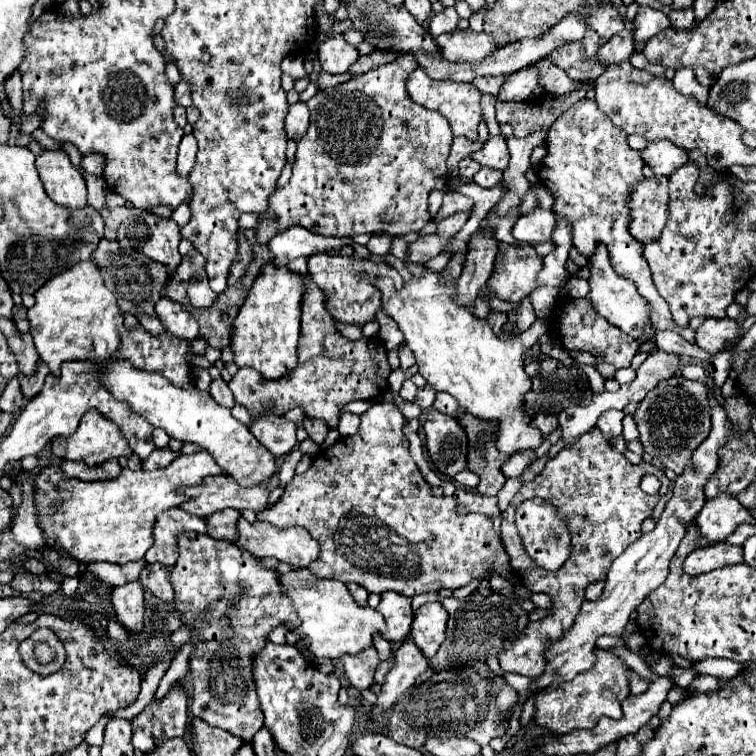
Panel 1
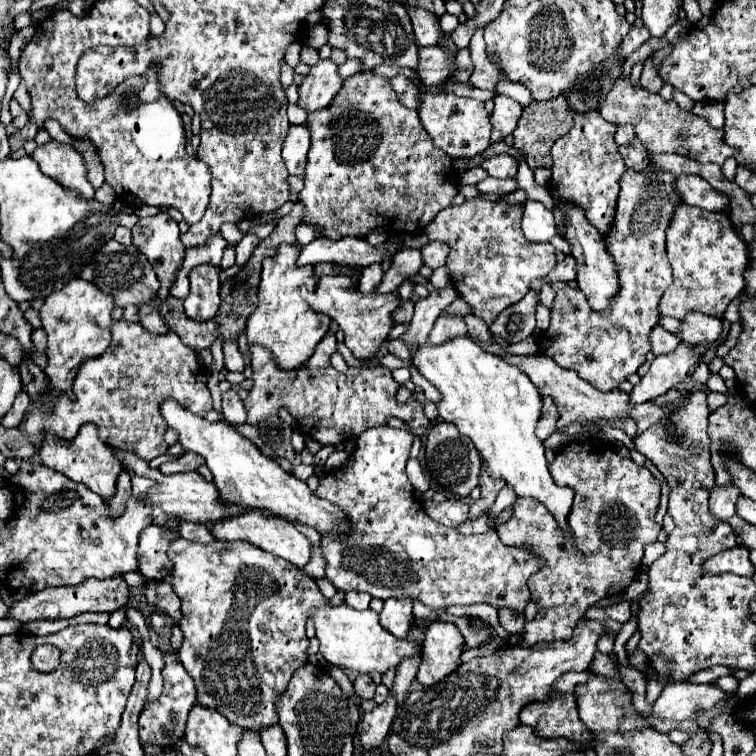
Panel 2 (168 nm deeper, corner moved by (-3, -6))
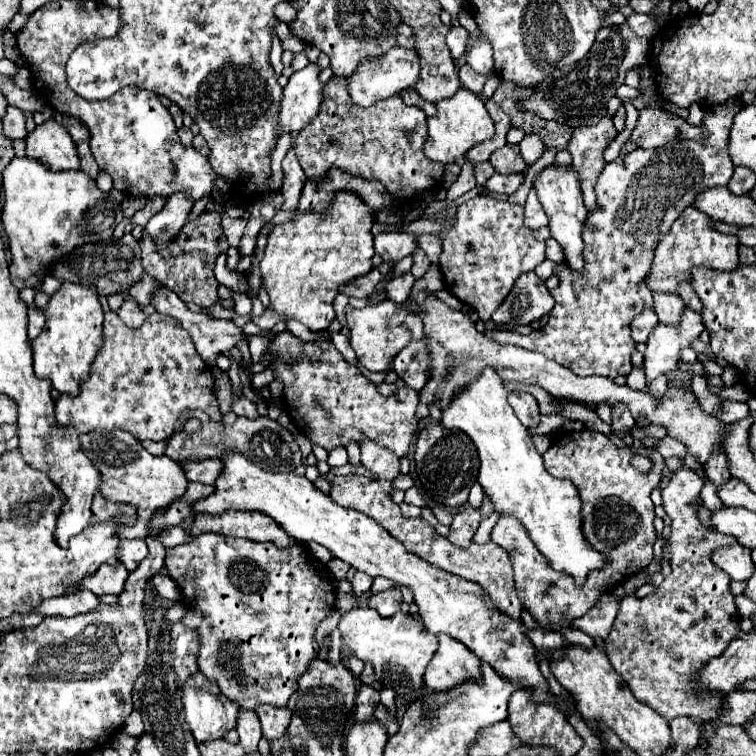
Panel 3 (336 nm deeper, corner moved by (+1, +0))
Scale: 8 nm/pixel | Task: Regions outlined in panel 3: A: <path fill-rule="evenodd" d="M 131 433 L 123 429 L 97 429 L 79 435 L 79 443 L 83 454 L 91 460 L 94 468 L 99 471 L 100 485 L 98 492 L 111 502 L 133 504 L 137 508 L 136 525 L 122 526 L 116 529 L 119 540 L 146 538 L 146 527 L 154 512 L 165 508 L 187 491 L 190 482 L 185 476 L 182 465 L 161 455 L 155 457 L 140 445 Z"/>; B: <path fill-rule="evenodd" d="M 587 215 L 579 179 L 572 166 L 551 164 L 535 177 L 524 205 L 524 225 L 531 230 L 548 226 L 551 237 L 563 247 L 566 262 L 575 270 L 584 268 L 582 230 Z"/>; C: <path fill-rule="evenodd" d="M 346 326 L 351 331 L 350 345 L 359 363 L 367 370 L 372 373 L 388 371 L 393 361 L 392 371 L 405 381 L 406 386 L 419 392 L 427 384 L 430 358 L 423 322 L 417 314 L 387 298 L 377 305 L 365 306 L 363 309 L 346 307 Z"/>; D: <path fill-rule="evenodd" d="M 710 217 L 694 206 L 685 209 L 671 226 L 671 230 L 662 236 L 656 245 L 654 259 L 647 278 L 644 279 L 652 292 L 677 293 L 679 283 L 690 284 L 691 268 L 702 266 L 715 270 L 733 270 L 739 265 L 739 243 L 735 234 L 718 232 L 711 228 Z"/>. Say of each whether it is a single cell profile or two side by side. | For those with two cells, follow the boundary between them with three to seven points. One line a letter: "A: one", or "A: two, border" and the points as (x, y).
A: one
B: two, border (533, 188), (547, 217), (548, 225)
C: two, border (423, 338), (410, 341), (393, 358), (393, 361)
D: one

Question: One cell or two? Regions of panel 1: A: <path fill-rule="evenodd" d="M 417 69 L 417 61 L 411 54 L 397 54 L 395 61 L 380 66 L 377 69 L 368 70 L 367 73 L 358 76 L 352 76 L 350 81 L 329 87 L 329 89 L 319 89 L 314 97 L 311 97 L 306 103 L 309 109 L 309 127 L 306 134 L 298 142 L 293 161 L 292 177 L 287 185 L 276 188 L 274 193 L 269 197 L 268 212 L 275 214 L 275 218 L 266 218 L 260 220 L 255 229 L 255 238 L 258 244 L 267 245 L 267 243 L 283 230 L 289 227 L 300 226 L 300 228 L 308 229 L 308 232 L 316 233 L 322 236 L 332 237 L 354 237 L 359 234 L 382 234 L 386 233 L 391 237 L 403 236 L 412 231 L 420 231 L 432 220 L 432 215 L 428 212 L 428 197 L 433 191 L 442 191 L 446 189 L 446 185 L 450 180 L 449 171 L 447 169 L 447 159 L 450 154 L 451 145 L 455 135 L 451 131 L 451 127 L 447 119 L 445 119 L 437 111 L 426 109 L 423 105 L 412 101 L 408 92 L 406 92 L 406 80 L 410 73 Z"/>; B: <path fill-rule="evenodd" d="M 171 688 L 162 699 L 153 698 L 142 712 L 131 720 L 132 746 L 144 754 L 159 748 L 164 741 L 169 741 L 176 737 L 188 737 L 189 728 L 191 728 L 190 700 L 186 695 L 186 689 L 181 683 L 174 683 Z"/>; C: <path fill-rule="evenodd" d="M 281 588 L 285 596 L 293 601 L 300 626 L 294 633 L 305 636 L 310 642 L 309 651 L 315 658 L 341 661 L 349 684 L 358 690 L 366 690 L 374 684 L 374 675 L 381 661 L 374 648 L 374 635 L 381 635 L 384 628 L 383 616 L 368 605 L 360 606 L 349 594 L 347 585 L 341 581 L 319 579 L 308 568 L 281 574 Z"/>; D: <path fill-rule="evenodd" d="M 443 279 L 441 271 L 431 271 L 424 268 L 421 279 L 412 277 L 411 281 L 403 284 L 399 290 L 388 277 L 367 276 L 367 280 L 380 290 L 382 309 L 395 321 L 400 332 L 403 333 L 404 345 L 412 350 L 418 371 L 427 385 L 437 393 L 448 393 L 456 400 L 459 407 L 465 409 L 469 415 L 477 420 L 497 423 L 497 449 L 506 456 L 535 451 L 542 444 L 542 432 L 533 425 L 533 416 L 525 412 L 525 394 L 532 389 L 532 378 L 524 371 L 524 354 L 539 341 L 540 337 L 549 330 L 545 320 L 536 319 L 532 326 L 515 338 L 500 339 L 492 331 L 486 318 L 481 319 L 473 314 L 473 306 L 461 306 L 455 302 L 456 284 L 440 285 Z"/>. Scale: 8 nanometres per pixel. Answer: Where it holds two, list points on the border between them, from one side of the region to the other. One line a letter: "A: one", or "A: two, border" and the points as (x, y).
A: one
B: one
C: two, border (373, 646), (364, 648), (356, 654), (343, 655), (338, 659)
D: one

